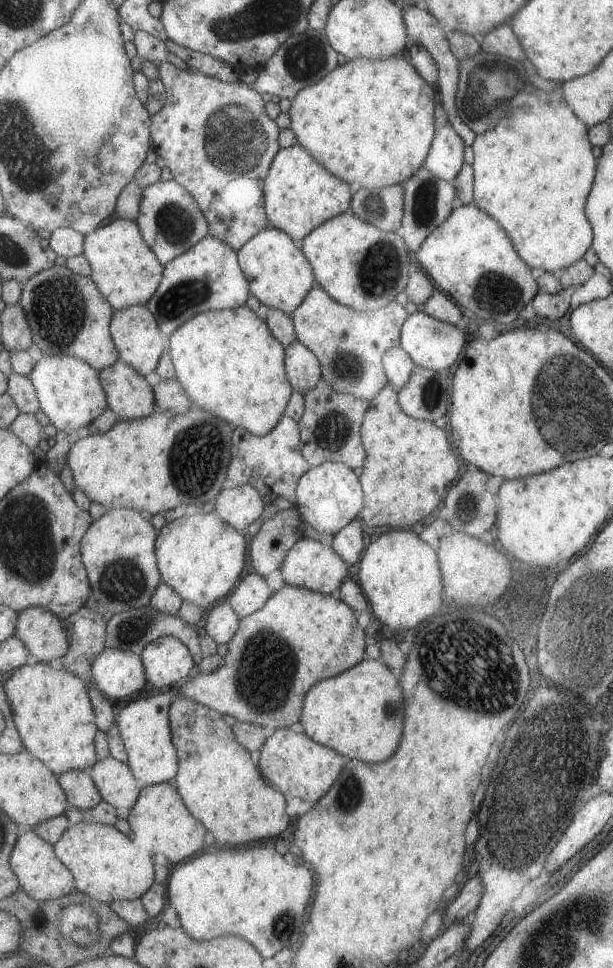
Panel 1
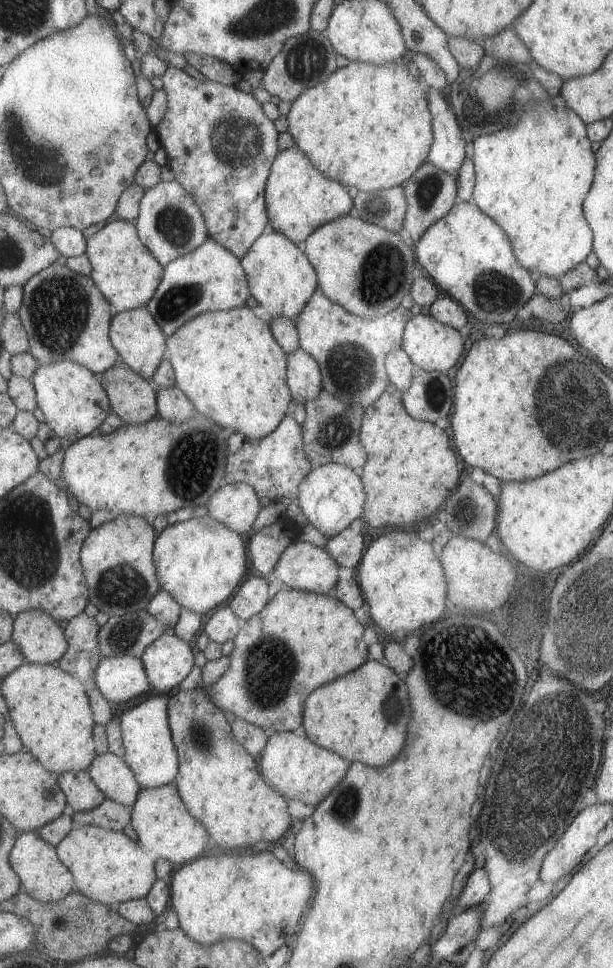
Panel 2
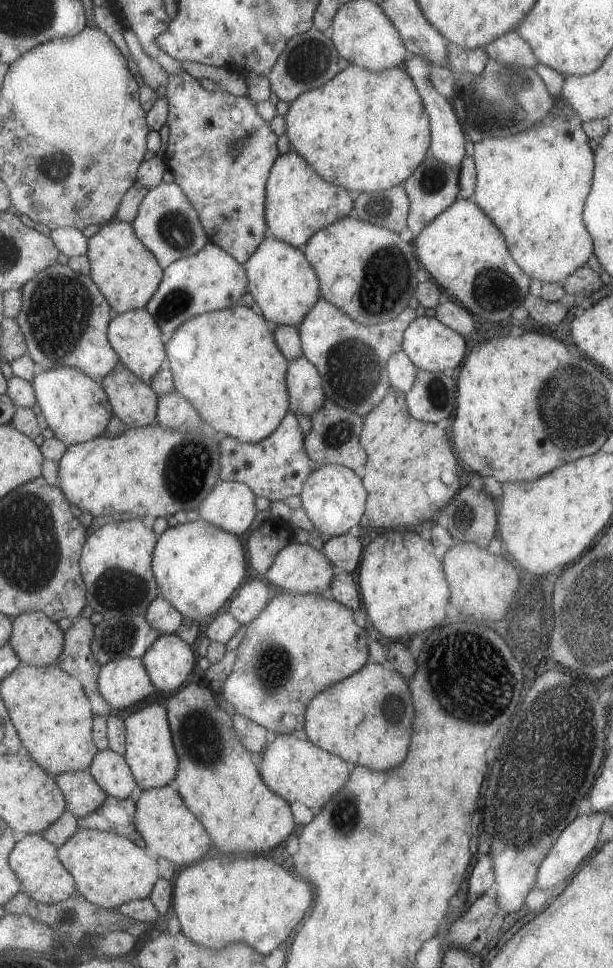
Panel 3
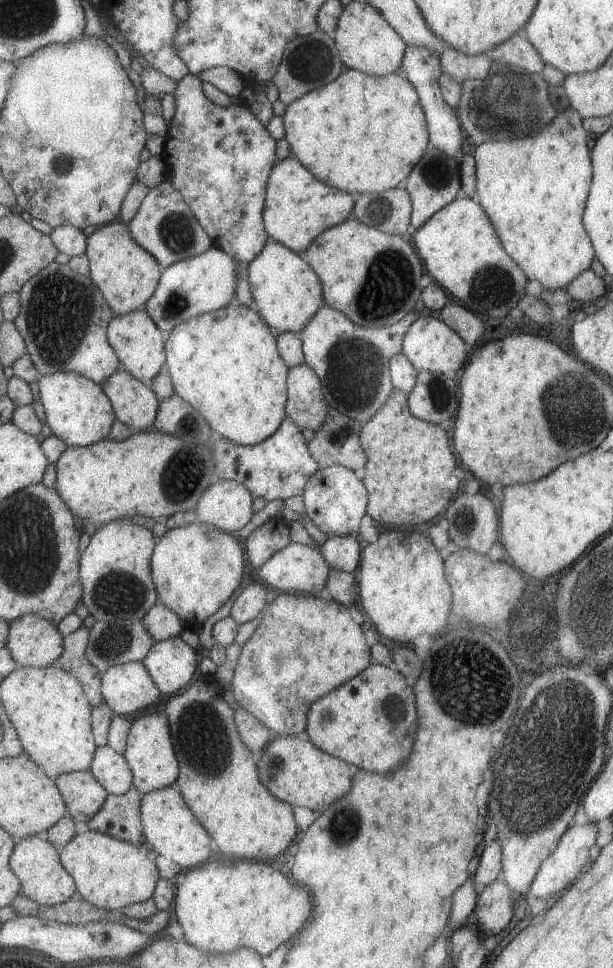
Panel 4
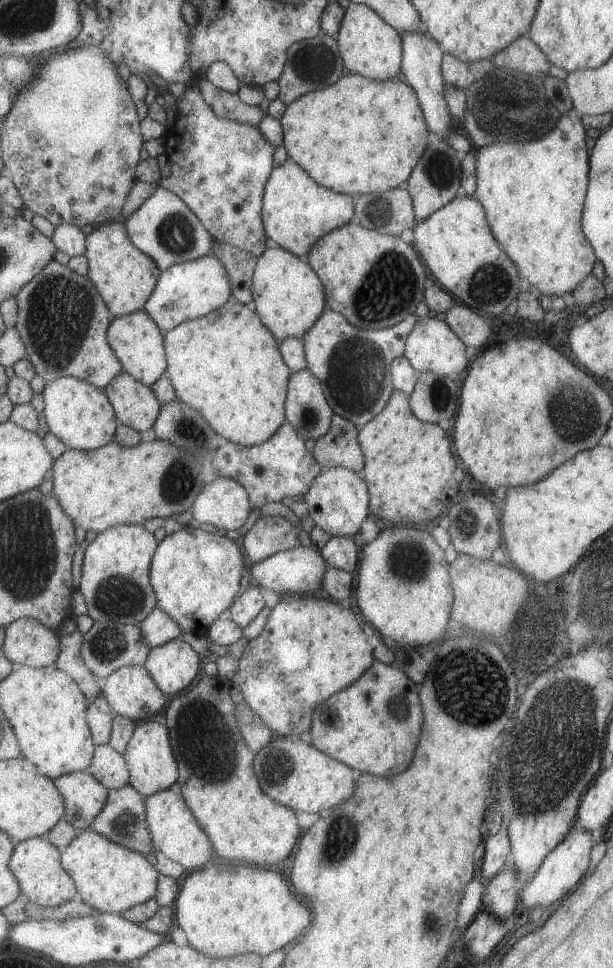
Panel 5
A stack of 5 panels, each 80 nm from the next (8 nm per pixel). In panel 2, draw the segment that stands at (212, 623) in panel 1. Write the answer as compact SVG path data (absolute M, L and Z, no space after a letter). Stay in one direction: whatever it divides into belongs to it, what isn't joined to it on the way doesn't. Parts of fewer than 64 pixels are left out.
M229 604L210 615L204 626L204 638L210 638L223 645L227 641L235 641L242 627L243 620L235 614Z

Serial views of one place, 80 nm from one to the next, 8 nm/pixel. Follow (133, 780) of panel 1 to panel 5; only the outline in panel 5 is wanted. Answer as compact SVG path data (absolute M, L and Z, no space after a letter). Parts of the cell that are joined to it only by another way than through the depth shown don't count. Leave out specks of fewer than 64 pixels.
M110 744L97 746L90 771L109 790L119 790L130 784L131 773L125 755Z

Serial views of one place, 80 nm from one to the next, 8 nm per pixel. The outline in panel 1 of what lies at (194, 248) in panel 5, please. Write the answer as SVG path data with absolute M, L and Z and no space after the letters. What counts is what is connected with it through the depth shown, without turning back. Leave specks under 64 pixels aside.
M175 178L170 181L160 180L144 189L144 200L140 210L140 217L136 221L140 226L142 237L156 251L156 255L165 265L191 250L193 246L209 236L211 232L210 224L204 213L205 210L200 207L200 203L197 202L196 198L193 198L189 190L180 182L177 182Z

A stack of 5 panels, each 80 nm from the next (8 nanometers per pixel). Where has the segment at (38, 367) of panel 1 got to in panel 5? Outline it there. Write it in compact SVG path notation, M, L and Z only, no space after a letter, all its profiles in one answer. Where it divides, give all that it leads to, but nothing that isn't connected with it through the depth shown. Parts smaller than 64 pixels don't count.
M63 377L46 383L42 396L45 402L43 412L49 430L69 449L94 451L116 442L121 422L109 395L103 389L75 377Z

